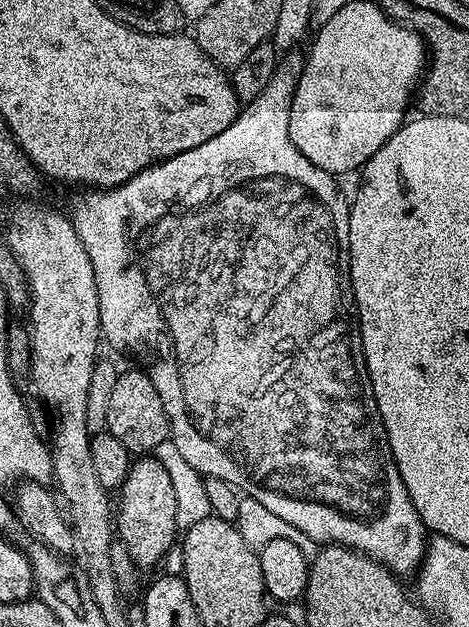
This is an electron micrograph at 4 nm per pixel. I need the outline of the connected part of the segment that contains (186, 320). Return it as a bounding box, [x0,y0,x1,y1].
[70,49,430,577]

